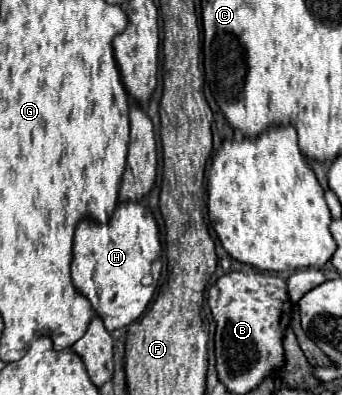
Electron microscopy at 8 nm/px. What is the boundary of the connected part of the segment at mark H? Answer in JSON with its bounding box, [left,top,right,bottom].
[71,201,163,331]

